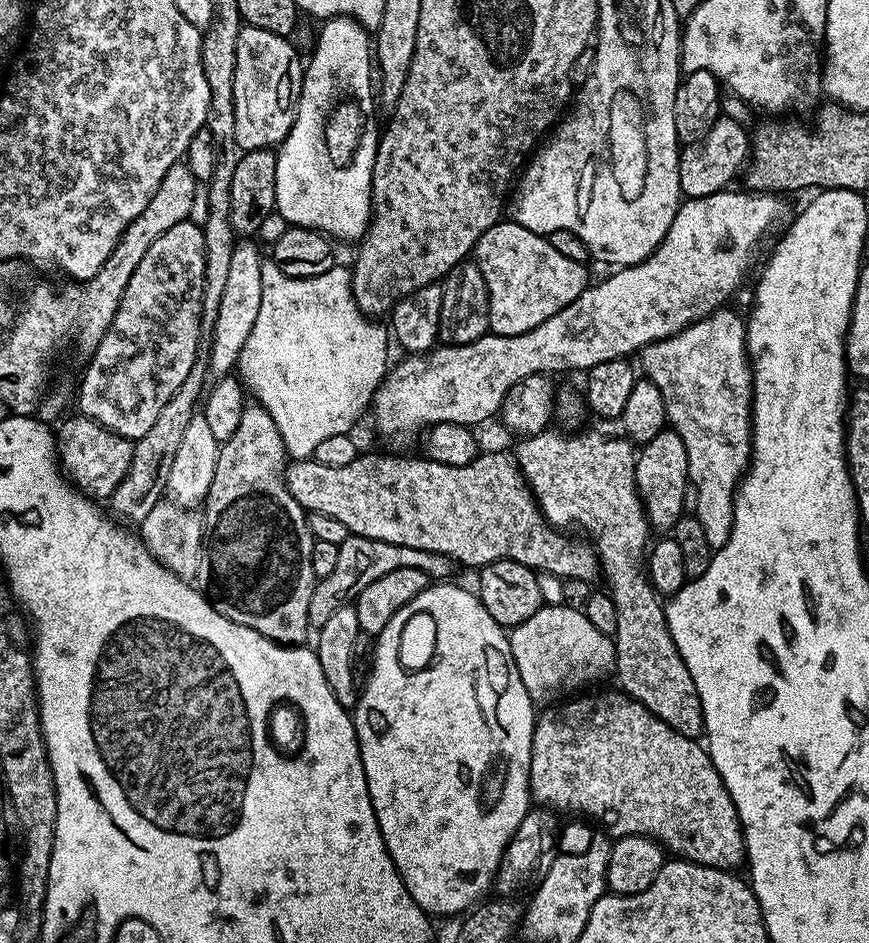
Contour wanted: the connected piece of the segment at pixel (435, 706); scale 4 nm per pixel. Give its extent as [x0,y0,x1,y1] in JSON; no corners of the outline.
[351,582,538,918]

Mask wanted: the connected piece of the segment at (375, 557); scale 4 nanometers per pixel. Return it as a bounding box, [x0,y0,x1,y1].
[308,535,454,629]

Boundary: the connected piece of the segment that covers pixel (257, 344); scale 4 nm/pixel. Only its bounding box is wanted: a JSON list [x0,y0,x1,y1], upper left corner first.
[238,263,390,460]

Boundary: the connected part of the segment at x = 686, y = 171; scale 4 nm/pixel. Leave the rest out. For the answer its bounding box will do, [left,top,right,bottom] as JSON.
[678,114,750,199]

